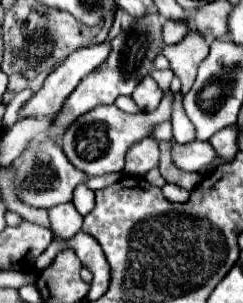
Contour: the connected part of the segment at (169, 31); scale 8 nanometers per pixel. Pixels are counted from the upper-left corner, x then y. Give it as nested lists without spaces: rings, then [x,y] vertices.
[[[167,20],[163,24],[163,40],[165,40],[165,44],[177,44],[177,42],[183,40],[185,34],[187,34],[187,28],[183,24],[179,24],[179,22]]]

